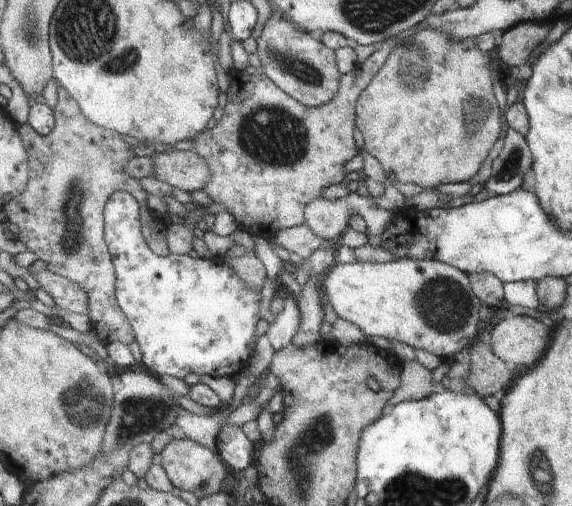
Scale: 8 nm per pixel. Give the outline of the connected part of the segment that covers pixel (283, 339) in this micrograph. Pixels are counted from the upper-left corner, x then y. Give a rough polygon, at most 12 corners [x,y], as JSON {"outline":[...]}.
{"outline":[[284,291],[284,308],[266,335],[276,352],[294,342],[301,328],[298,301]]}

